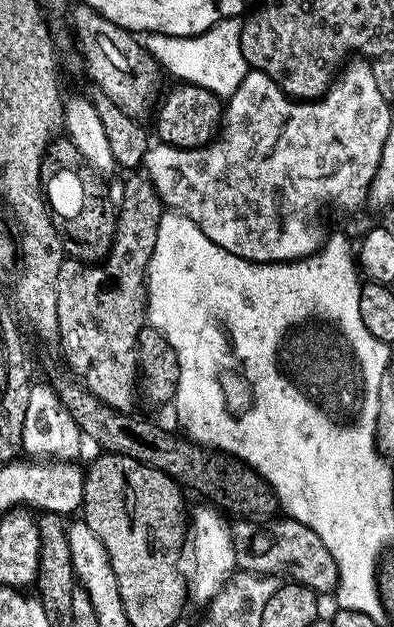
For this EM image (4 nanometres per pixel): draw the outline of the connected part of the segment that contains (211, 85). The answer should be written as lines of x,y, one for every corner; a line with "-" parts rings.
241,17
225,18
222,22
217,22
208,32
191,38
147,34
144,45
167,75
175,74
178,77
175,79
182,84
208,88
213,94
225,100
236,92
236,88
240,88
240,80
244,80
248,69
244,52
240,48
242,24

